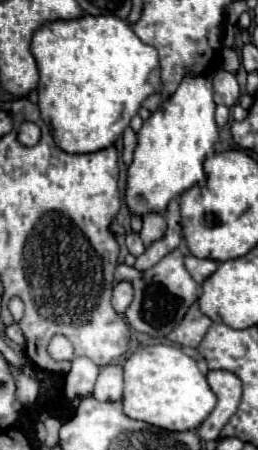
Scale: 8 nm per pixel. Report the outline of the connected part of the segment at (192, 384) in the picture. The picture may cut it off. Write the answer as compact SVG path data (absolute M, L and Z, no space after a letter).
M148 345L126 357L124 365L124 413L168 431L194 431L214 409L216 397L196 361L178 345Z

